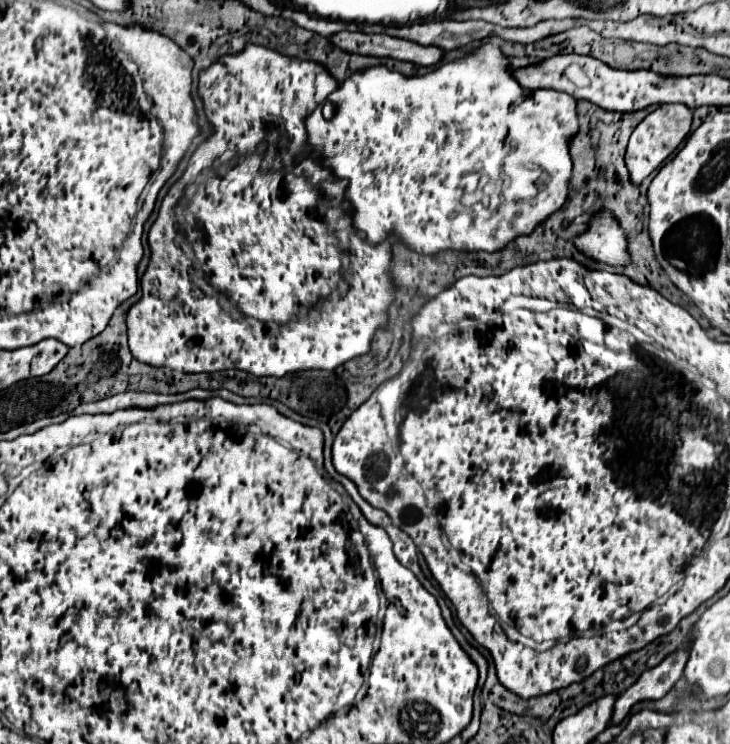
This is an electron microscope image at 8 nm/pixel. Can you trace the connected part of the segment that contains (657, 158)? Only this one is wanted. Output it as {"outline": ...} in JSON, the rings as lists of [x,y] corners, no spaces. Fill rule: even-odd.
{"outline":[[[662,104],[652,114],[648,114],[632,132],[628,152],[626,152],[626,166],[630,170],[632,182],[640,184],[648,174],[650,168],[658,168],[686,138],[692,124],[692,110],[684,104]]]}

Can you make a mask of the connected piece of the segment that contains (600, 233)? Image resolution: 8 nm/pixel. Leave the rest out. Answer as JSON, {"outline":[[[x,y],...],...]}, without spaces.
{"outline":[[[598,212],[588,224],[590,228],[574,240],[578,250],[610,266],[624,266],[630,262],[624,234],[610,212]]]}

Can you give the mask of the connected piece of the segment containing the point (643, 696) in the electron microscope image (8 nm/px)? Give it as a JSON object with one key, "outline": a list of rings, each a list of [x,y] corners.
{"outline":[[[684,646],[680,650],[676,650],[674,654],[666,656],[660,662],[660,666],[644,672],[636,684],[632,684],[622,696],[618,696],[608,726],[620,724],[626,718],[626,714],[630,712],[630,708],[638,702],[660,700],[680,680],[682,670],[684,670]]]}

